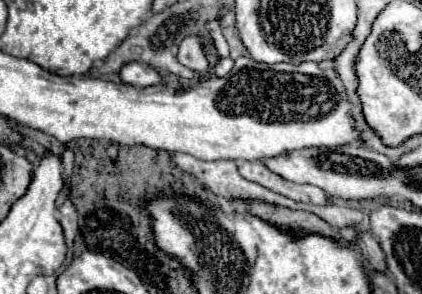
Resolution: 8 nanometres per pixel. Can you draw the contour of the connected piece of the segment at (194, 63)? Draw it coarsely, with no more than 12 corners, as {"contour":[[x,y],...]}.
{"contour":[[182,39],[178,61],[196,73],[208,69],[202,39]]}

